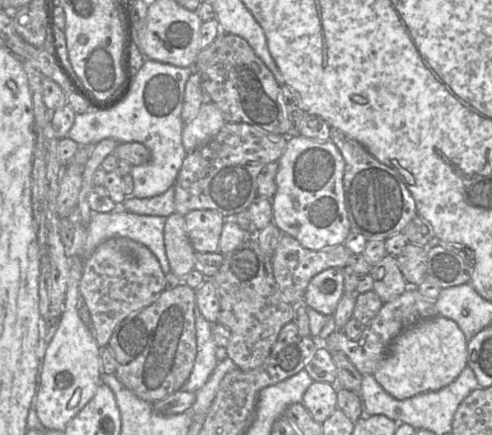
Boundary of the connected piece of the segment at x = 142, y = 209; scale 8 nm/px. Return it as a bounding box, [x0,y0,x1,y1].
[122,184,176,216]

